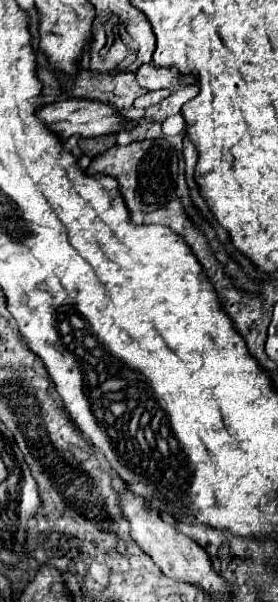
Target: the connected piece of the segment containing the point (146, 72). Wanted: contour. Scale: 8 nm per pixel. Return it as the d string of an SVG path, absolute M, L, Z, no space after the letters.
M144 65L136 71L136 81L152 91L152 89L160 89L160 87L170 87L172 83L178 83L180 77L174 79L174 71L170 69L162 69L162 67L154 67L154 65Z

